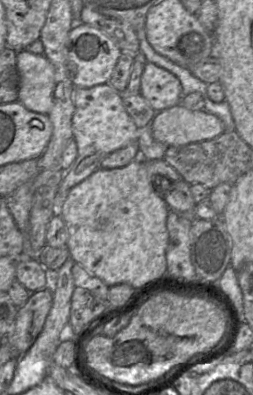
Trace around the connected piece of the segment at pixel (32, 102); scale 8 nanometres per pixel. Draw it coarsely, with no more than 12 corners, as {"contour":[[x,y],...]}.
{"contour":[[17,53],[18,101],[46,114],[54,67],[44,55]]}

